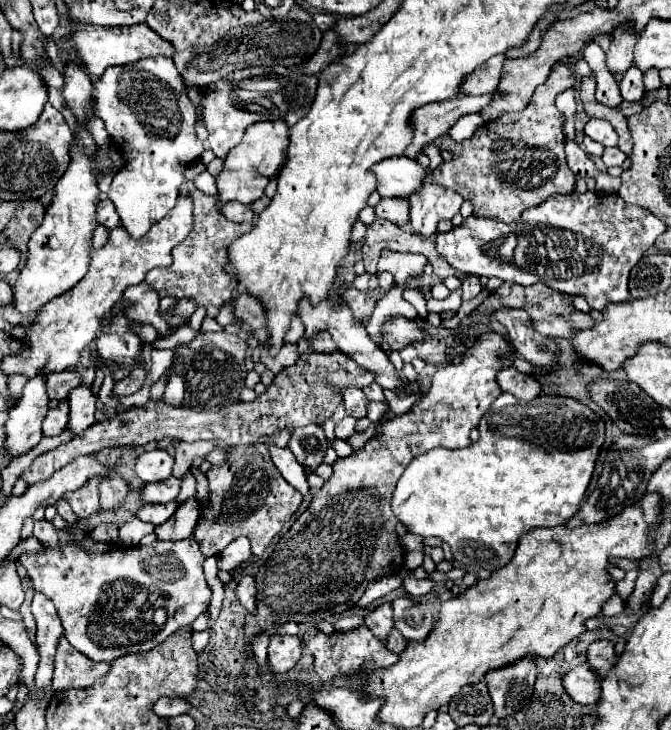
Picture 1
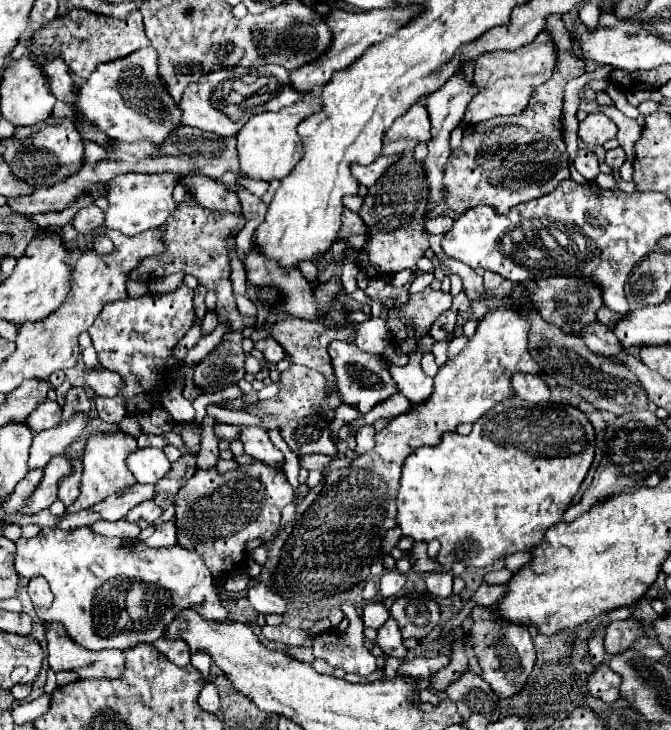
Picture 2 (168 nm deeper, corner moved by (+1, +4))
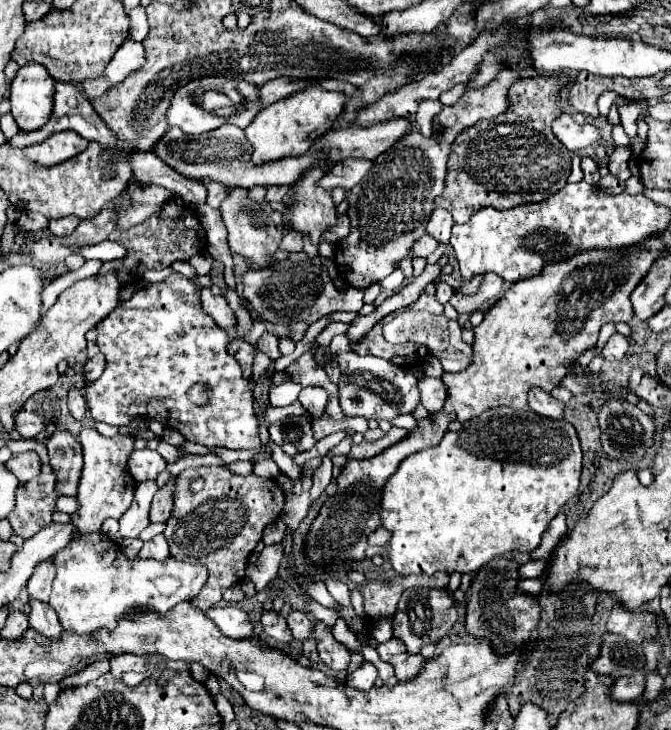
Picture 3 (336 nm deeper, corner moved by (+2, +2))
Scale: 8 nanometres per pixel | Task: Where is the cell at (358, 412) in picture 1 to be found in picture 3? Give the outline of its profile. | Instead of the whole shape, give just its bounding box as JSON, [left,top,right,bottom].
[309,455,333,501]

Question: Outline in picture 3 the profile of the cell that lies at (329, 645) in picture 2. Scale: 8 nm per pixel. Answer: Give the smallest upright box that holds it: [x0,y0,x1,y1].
[347,661,377,691]

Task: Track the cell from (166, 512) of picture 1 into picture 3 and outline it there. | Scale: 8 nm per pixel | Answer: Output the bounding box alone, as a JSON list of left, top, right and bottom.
[119,481,157,537]

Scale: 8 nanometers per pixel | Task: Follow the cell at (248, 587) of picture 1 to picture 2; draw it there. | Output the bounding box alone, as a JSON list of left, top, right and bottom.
[248,583,286,615]

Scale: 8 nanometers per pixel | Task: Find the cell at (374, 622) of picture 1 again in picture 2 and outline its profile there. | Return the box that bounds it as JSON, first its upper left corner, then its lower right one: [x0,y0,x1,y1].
[376,617,408,659]

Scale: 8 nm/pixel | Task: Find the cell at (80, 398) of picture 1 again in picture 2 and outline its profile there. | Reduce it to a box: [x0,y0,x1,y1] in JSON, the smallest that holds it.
[28,413,88,469]

